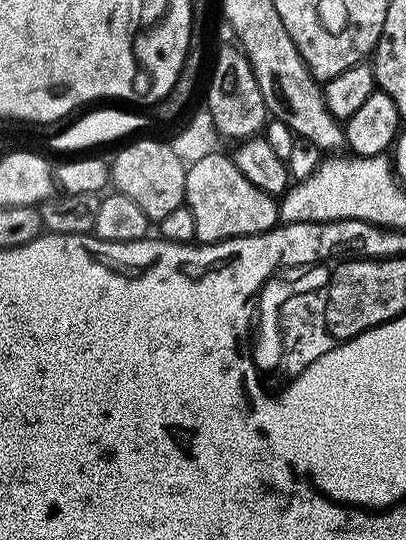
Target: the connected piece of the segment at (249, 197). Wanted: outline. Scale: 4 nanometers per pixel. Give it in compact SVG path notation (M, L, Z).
M222 151L191 164L186 171L186 204L196 219L197 244L215 245L241 237L262 237L279 228L279 202L244 179L233 156Z

